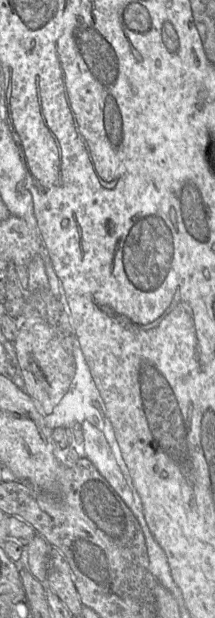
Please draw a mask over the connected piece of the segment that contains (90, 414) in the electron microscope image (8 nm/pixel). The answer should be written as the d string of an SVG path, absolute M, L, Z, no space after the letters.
M74 346L73 354L75 360L75 375L72 380L71 386L69 387L68 392L54 408L53 412L51 414L44 415L44 420L46 424L52 429L52 431L57 427L72 427L73 424L76 422L82 424L84 421L89 421L89 423L101 430L105 435L115 456L116 462L120 467L122 476L126 481L126 475L128 473L127 467L122 456L120 456L121 453L119 453L119 446L116 441L113 427L111 423L108 420L104 420L101 415L102 407L104 407L104 402L95 385L80 346Z

